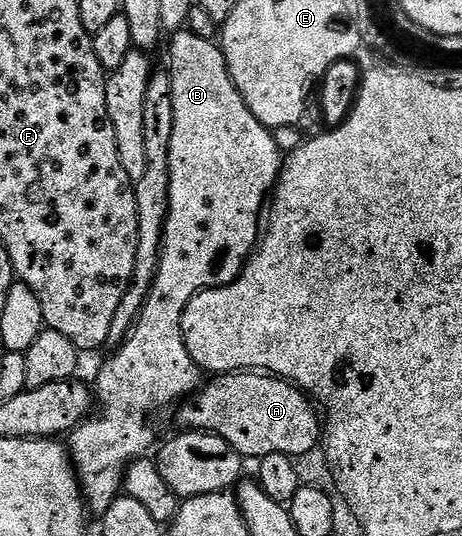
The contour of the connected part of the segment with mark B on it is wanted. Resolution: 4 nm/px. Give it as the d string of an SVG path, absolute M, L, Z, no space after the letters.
M186 29L174 32L170 38L171 64L169 64L169 70L171 84L173 85L173 141L169 149L169 205L167 206L167 220L163 226L163 248L159 254L157 273L147 294L147 300L143 302L139 316L135 319L135 326L131 328L131 332L128 333L126 339L112 350L115 352L104 361L103 368L99 371L99 376L96 377L95 383L93 382L93 399L97 404L97 410L88 415L83 422L78 423L74 431L70 432L69 435L69 440L71 439L71 443L69 442L71 464L74 465L75 475L79 479L79 486L83 492L83 501L87 504L90 514L95 517L102 517L109 509L109 505L113 505L113 501L119 498L123 491L123 479L127 475L128 467L136 459L146 456L150 452L147 450L151 446L153 446L152 448L156 446L155 427L151 424L151 415L165 410L166 407L173 406L172 408L174 408L180 401L186 400L200 390L200 369L193 361L193 357L189 357L189 349L183 340L183 311L189 305L189 301L193 301L195 295L200 295L202 291L207 291L211 287L224 287L239 278L240 273L243 272L244 265L251 258L252 251L255 250L260 242L261 219L259 223L259 214L262 211L264 214L265 204L268 202L269 196L274 192L276 183L279 182L279 172L283 169L285 158L284 152L277 149L277 141L272 128L266 127L264 123L257 121L257 117L253 117L253 113L249 109L249 105L245 105L237 85L233 85L233 77L227 68L222 46L218 42L205 37L197 37L192 31Z

